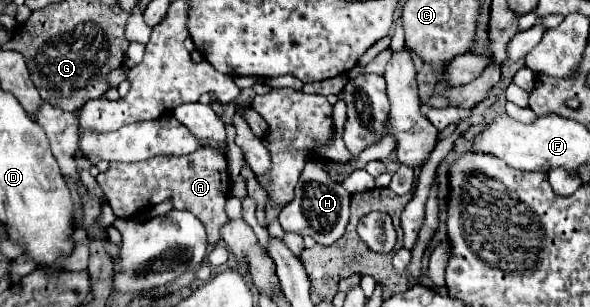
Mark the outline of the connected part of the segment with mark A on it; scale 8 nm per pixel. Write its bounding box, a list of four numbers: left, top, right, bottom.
[97,147,229,245]

